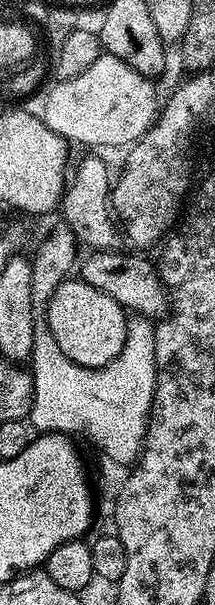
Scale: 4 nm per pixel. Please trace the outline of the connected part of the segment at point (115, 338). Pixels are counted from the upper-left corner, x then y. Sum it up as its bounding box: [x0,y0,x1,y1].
[48,280,129,368]

